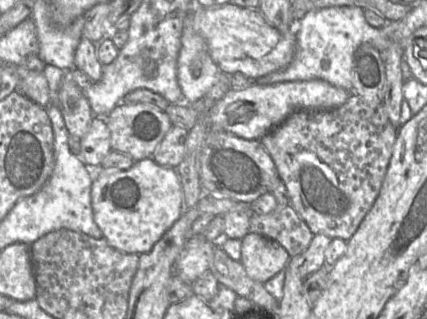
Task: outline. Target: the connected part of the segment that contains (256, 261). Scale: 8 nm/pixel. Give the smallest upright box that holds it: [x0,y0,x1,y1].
[240,233,291,283]

